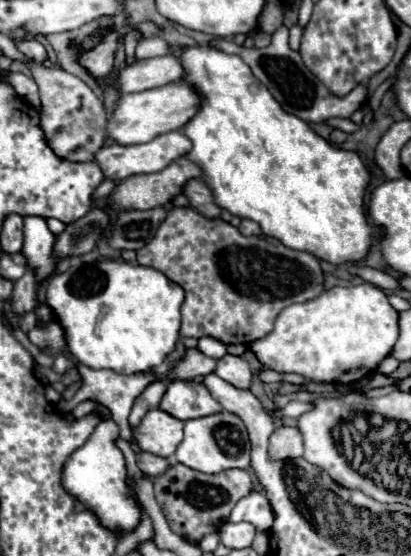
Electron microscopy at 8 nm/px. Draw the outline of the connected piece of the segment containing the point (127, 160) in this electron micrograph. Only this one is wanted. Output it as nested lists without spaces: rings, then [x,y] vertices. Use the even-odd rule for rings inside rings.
[[[170,131],[140,145],[130,145],[130,147],[122,147],[116,143],[104,145],[94,155],[94,161],[100,165],[106,181],[122,181],[124,177],[130,177],[132,173],[156,173],[164,169],[164,165],[170,165],[176,157],[182,157],[184,153],[188,153],[188,137],[184,137],[184,133],[180,131]]]

